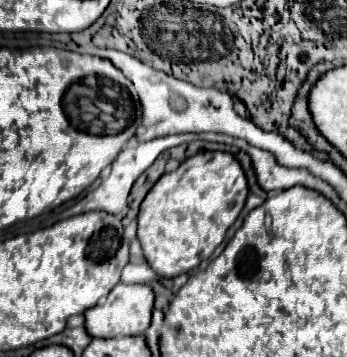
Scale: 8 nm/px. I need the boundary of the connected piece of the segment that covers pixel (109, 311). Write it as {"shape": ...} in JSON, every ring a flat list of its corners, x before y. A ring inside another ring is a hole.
{"shape":[[118,283,104,301,100,301,96,307,88,309,84,313,86,317,86,333,94,339,112,339,112,337,134,337,142,335,152,317,152,305,154,305,154,293,148,285,122,285]]}

